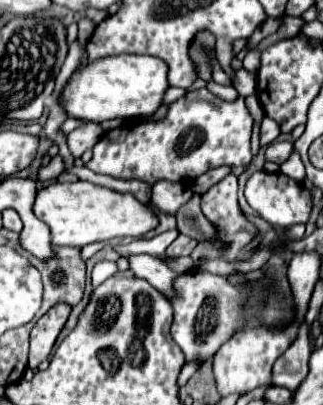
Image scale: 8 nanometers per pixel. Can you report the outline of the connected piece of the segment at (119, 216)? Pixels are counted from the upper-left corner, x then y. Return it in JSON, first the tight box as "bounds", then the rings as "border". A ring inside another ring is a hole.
{"bounds":[34,181,158,247],"border":[[[88,181],[50,183],[38,191],[34,213],[50,227],[54,245],[74,247],[84,247],[88,243],[108,241],[114,237],[142,237],[158,225],[154,209],[140,203],[132,193],[118,193]]]}

